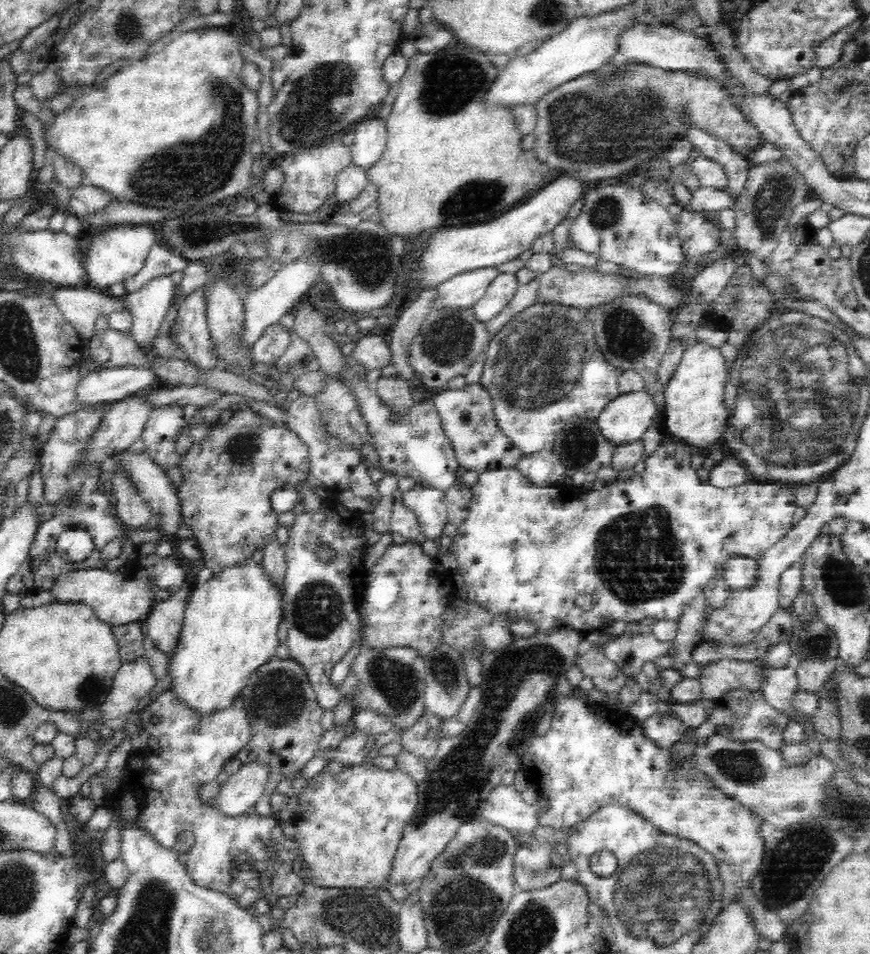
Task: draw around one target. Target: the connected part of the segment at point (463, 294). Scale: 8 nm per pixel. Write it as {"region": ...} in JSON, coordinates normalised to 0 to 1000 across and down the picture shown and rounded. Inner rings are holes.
{"region":[[[569,280],[547,281],[526,287],[505,300],[506,306],[499,322],[541,322],[574,288],[575,283]]]}

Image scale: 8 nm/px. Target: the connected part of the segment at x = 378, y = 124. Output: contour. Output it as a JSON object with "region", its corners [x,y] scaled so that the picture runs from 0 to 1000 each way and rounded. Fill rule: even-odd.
{"region":[[[431,121],[414,127],[406,137],[403,155],[403,174],[420,180],[432,172],[444,153],[443,129]]]}

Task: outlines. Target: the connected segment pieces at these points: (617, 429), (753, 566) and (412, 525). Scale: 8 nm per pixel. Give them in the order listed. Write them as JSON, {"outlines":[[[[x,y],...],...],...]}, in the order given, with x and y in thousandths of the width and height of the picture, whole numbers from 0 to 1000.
{"outlines":[[[[736,408],[734,410],[711,413],[706,418],[700,419],[692,427],[683,441],[689,449],[690,455],[701,465],[714,466],[738,459],[745,448],[755,444],[756,432],[749,417]]],[[[846,585],[837,589],[834,593],[834,610],[840,621],[853,621],[853,618],[867,618],[876,610],[874,590],[862,585]]],[[[460,519],[451,522],[447,557],[455,558],[462,564],[480,571],[491,565],[484,557],[479,541],[466,531]]]]}

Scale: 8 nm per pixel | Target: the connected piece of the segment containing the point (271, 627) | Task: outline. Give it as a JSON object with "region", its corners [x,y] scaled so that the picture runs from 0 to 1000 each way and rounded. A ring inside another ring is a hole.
{"region":[[[292,585],[259,591],[236,608],[226,610],[217,617],[214,630],[211,656],[205,683],[195,691],[200,721],[226,744],[239,746],[244,742],[255,742],[264,732],[280,722],[285,711],[298,698],[315,689],[320,677],[320,658],[326,648],[326,611],[313,603],[302,589]]]}

